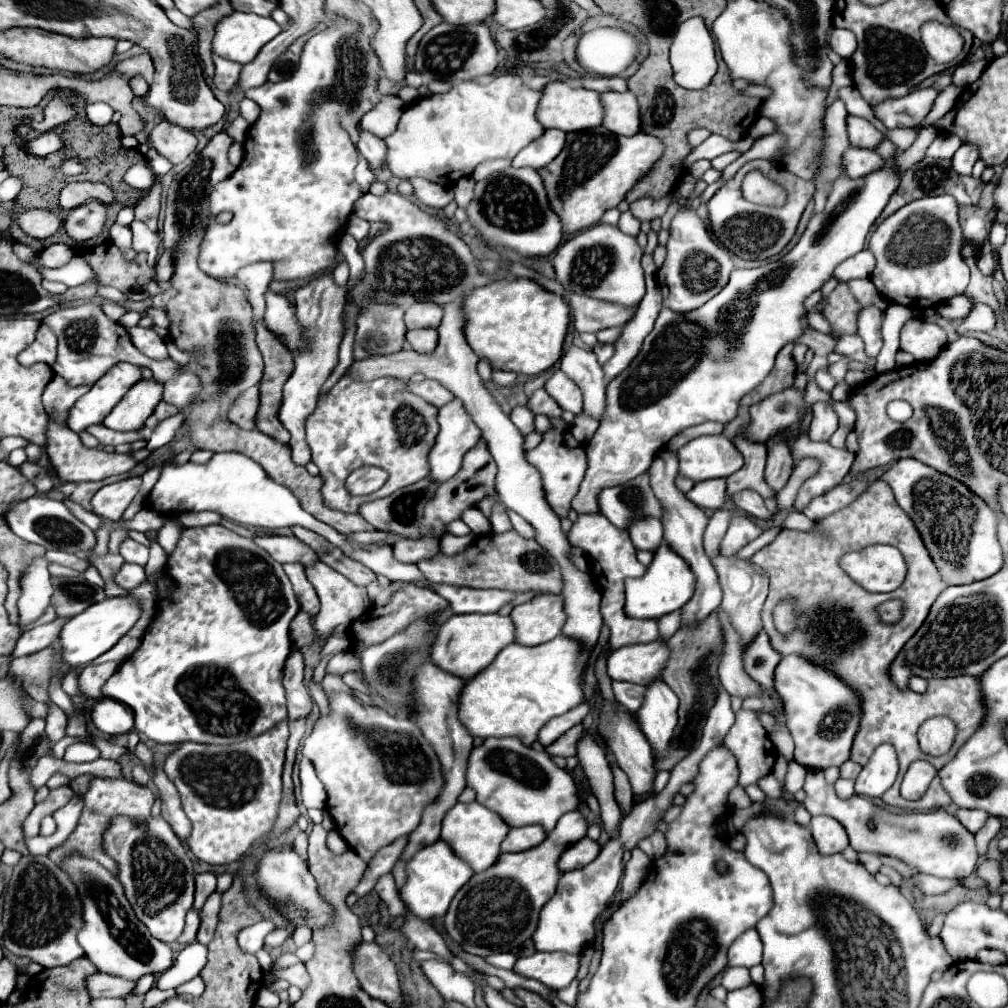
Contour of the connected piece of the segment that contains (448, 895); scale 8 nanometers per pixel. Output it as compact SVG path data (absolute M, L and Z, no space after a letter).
M438 840L422 848L420 852L416 852L414 858L408 862L406 870L408 870L408 880L400 894L402 894L402 900L408 904L408 908L422 920L434 918L434 916L424 916L424 914L444 916L456 892L474 876L474 870L470 868L470 864L458 858L456 852L450 848L450 844L444 840Z

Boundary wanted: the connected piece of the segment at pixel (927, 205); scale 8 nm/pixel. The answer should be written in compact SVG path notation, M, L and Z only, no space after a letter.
M944 194L944 196L930 196L930 198L914 200L902 206L892 216L888 216L870 236L868 250L876 256L876 268L870 278L876 284L878 292L888 302L896 302L908 308L934 308L956 294L964 294L968 286L970 268L960 254L962 246L964 246L964 236L958 222L958 202L952 196L948 198Z

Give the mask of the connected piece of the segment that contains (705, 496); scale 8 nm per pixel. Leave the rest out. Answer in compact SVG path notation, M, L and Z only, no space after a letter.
M716 478L716 480L704 480L704 482L696 482L694 488L686 494L686 498L696 504L698 508L706 508L706 510L718 510L724 506L726 502L726 480L724 478Z

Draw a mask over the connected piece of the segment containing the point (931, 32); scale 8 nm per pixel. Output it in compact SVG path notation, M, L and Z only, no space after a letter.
M926 22L922 26L922 42L926 52L938 60L938 64L952 62L964 46L964 38L954 26L944 26L940 22Z

